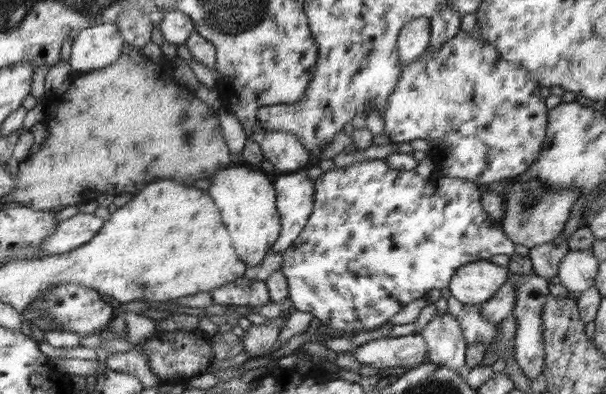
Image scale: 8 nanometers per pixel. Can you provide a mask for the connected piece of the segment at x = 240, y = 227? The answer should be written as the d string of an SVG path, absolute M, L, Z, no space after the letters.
M242 163L219 170L211 178L208 194L214 198L214 202L218 202L218 206L222 206L222 218L226 218L230 234L234 234L234 246L238 246L238 254L246 258L246 265L260 265L281 236L281 215L277 204L274 204L275 186L272 186L272 180L264 172L252 170Z

